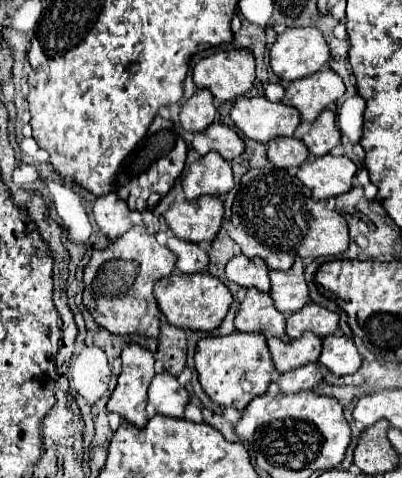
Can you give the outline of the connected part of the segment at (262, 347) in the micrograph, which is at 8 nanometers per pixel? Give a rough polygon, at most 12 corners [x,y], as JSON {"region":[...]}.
{"region":[[260,332],[196,346],[204,392],[244,410],[266,392],[274,364]]}

